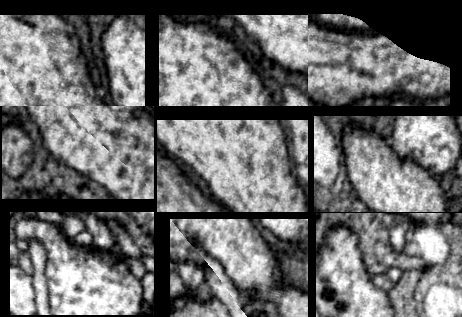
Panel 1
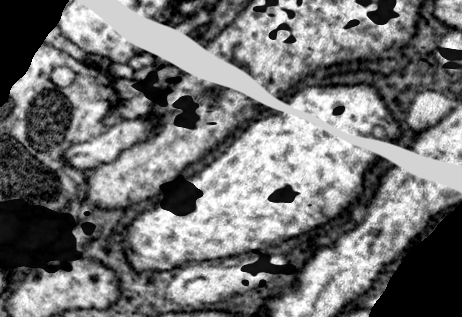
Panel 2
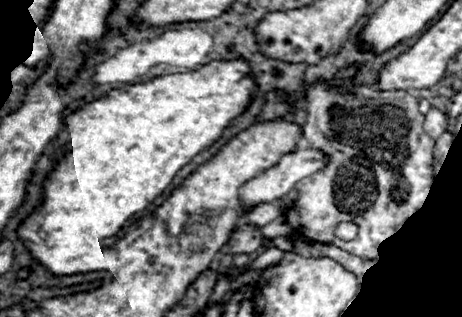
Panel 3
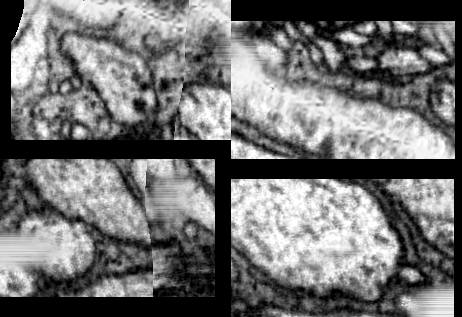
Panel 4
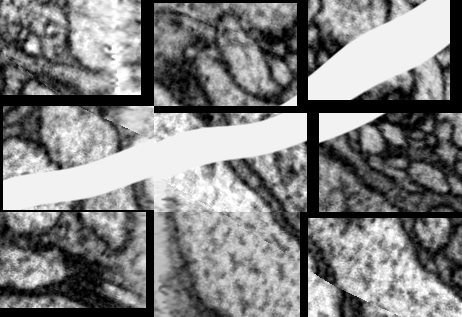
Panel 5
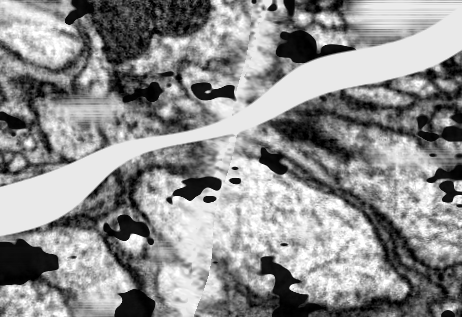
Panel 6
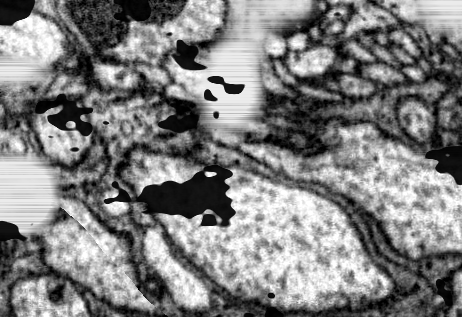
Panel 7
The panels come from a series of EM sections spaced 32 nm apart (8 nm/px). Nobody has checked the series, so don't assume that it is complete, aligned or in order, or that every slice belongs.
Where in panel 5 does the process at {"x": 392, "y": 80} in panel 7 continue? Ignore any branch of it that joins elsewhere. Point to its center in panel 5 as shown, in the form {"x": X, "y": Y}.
{"x": 429, "y": 177}

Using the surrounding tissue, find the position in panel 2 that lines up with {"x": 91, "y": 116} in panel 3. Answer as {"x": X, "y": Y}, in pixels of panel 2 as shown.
{"x": 302, "y": 220}

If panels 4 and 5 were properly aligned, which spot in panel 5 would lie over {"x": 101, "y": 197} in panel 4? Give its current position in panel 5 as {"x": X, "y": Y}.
{"x": 88, "y": 151}

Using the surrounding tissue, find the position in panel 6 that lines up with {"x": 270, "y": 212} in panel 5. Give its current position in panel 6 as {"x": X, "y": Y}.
{"x": 296, "y": 176}

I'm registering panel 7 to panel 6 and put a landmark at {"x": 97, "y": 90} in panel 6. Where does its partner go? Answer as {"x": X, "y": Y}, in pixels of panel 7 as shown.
{"x": 80, "y": 82}

